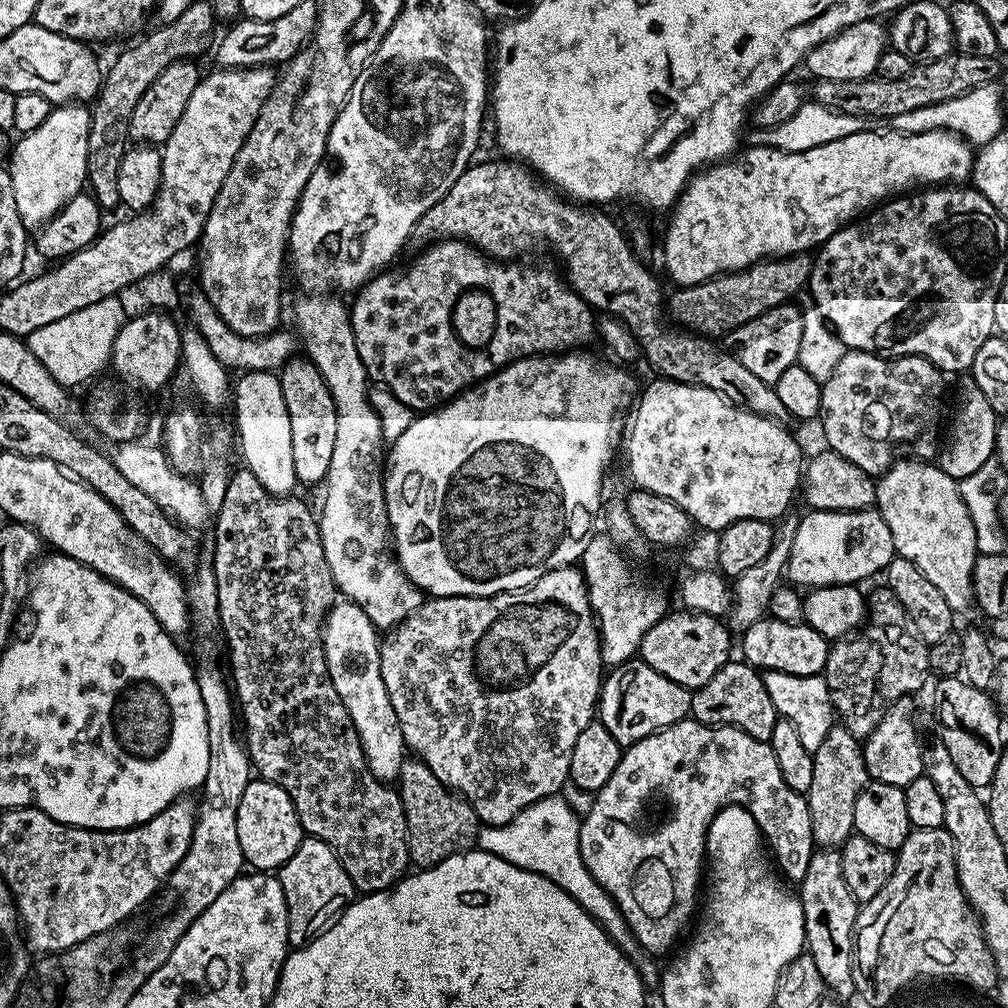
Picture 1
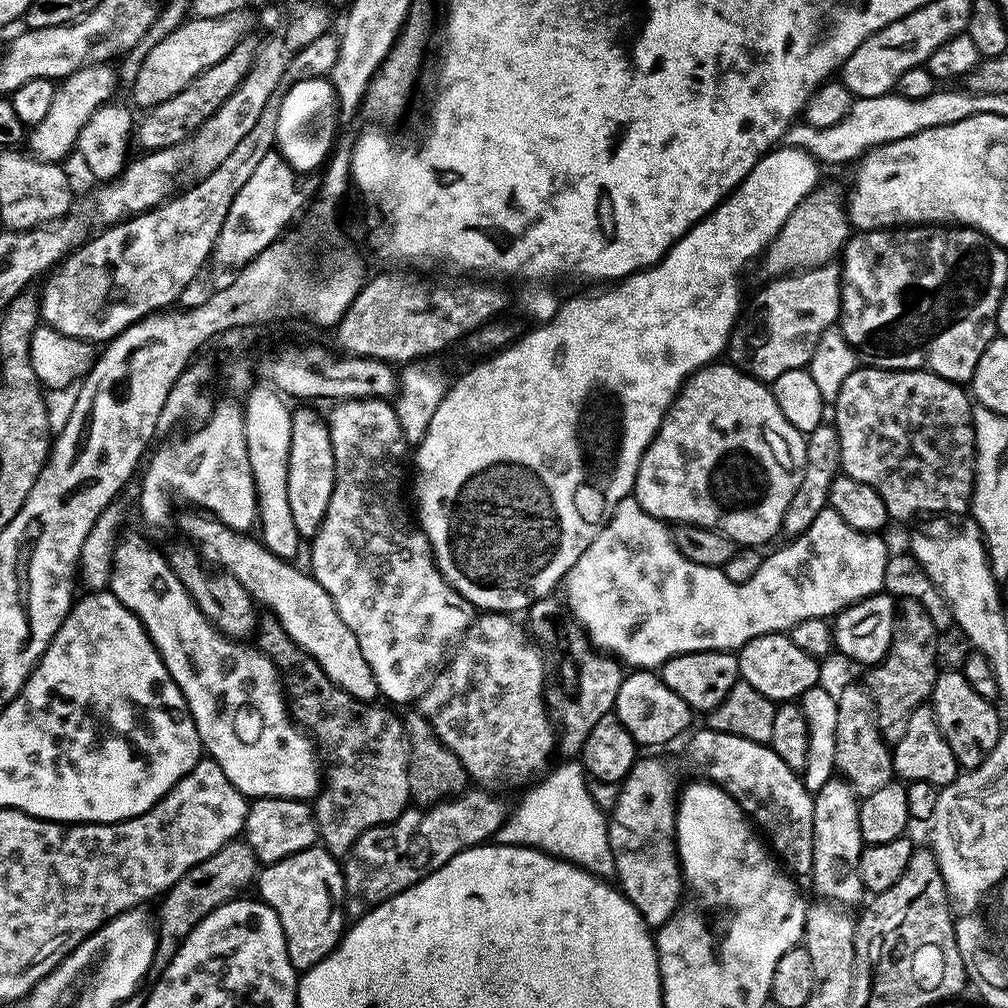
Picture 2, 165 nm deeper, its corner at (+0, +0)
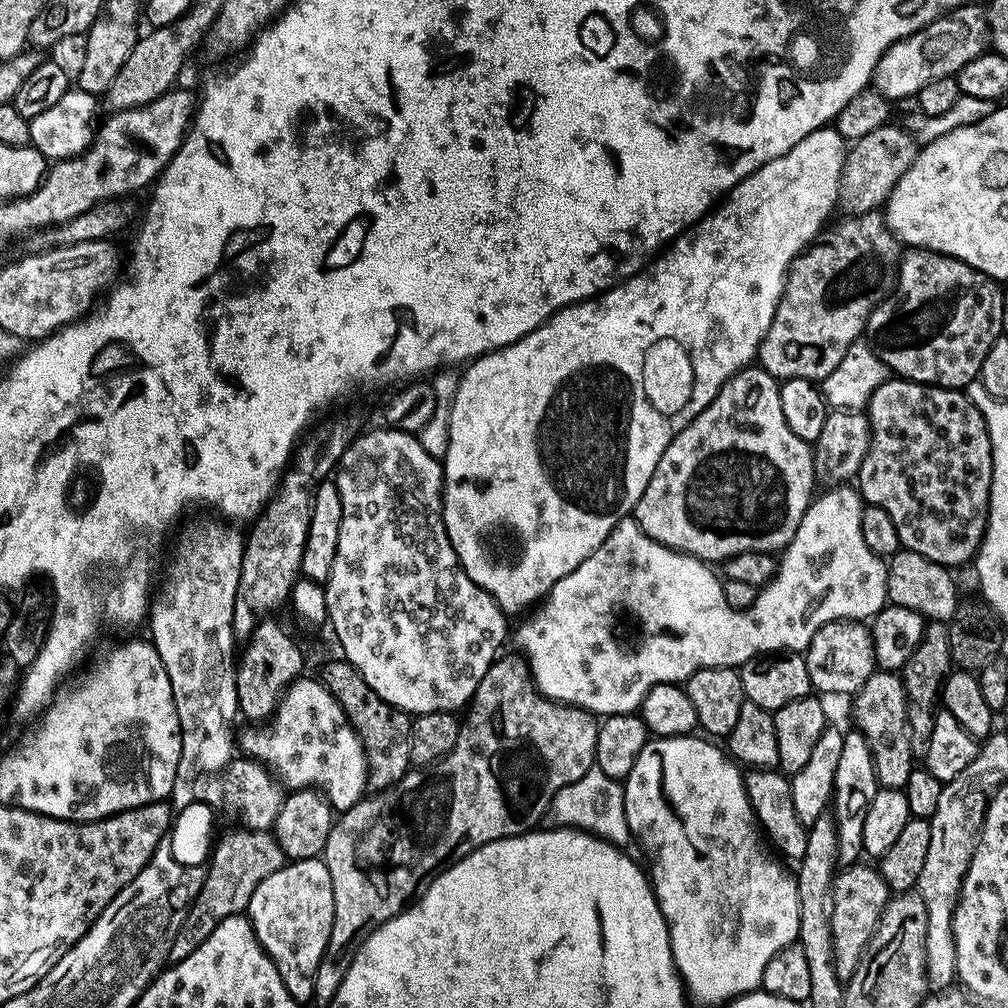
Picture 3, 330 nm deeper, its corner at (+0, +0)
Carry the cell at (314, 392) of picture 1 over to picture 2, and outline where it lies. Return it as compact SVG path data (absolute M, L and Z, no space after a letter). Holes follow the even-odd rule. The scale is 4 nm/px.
M300 406L300 409L296 408L292 412L293 432L289 448L288 490L291 517L294 518L295 529L302 538L315 536L322 526L336 481L334 446L330 442L328 421L312 408L315 407Z

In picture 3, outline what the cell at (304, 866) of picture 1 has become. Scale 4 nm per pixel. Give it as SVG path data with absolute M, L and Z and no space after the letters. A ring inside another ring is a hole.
M323 859L286 862L274 870L274 874L262 878L262 882L258 882L258 890L254 890L250 898L246 915L258 942L274 966L278 966L278 974L282 974L282 982L286 990L290 990L290 998L302 1006L307 1005L314 994L314 974L318 974L318 962L322 962L322 954L326 954L326 942L330 942L330 930L334 926L334 882L330 882L330 870L326 870Z

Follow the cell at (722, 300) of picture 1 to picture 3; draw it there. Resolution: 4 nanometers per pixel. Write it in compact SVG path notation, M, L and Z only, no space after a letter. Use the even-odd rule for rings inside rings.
M889 122L878 130L866 134L866 138L851 141L844 158L844 169L840 179L839 211L848 216L857 216L883 209L888 195L898 186L898 178L910 170L916 161L918 141L907 127Z

